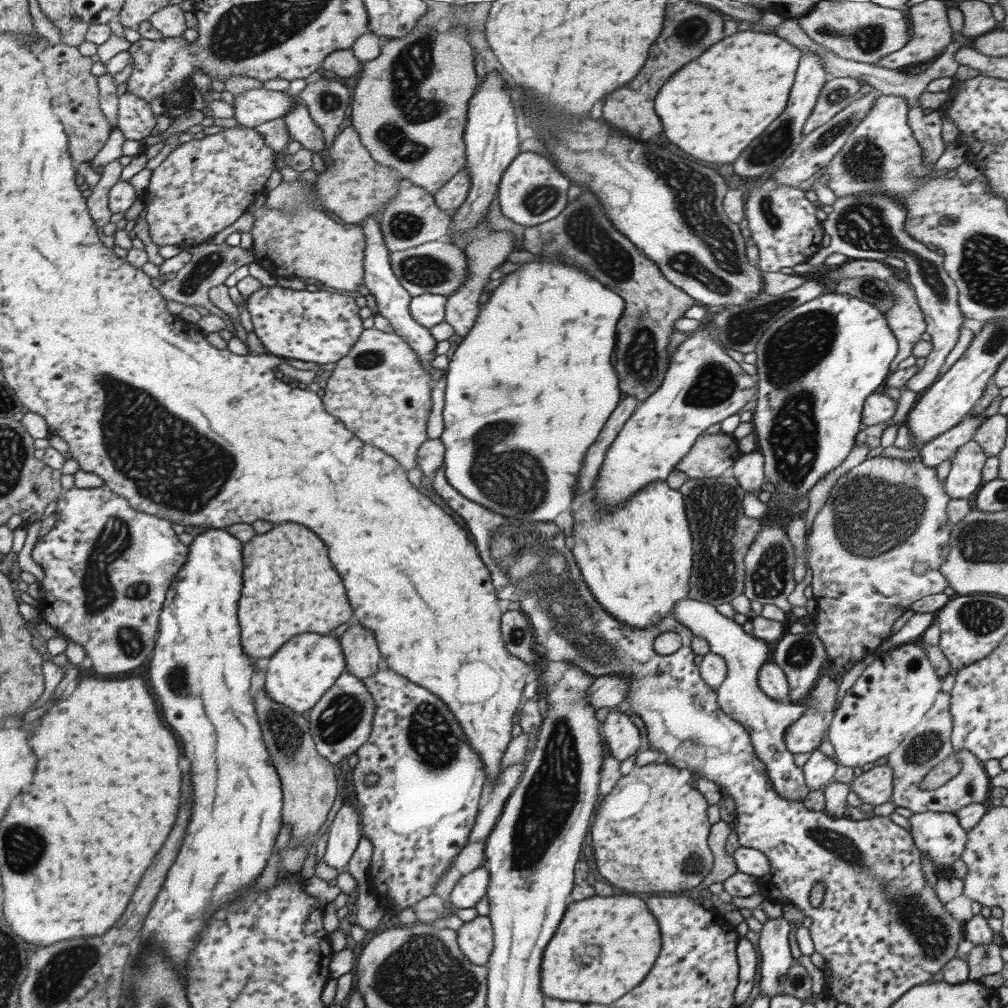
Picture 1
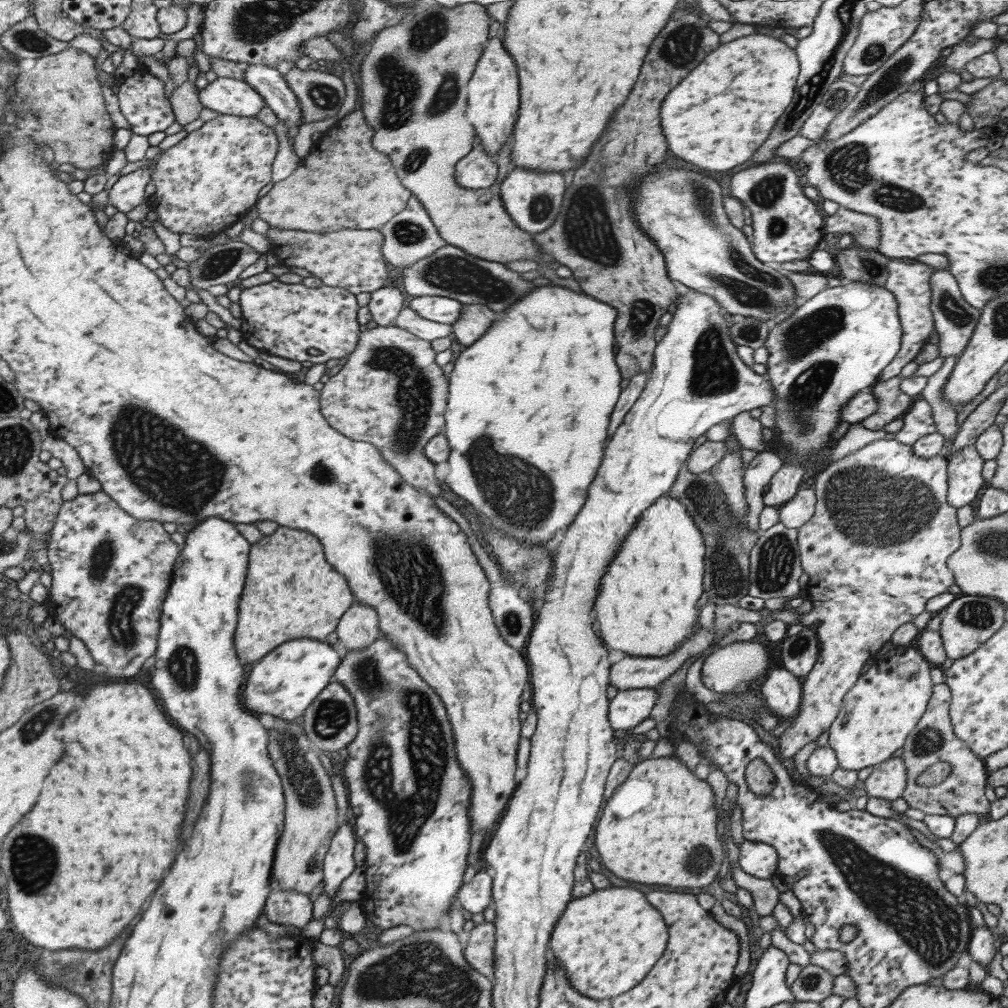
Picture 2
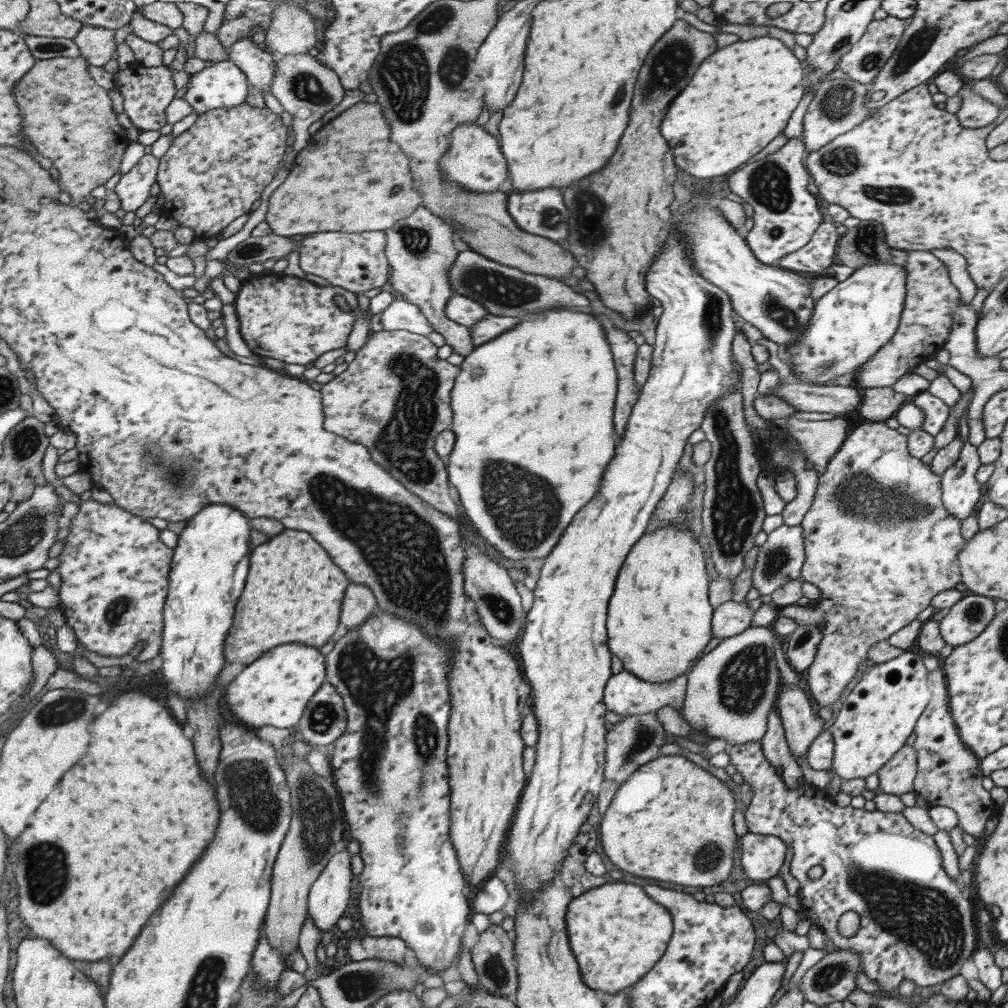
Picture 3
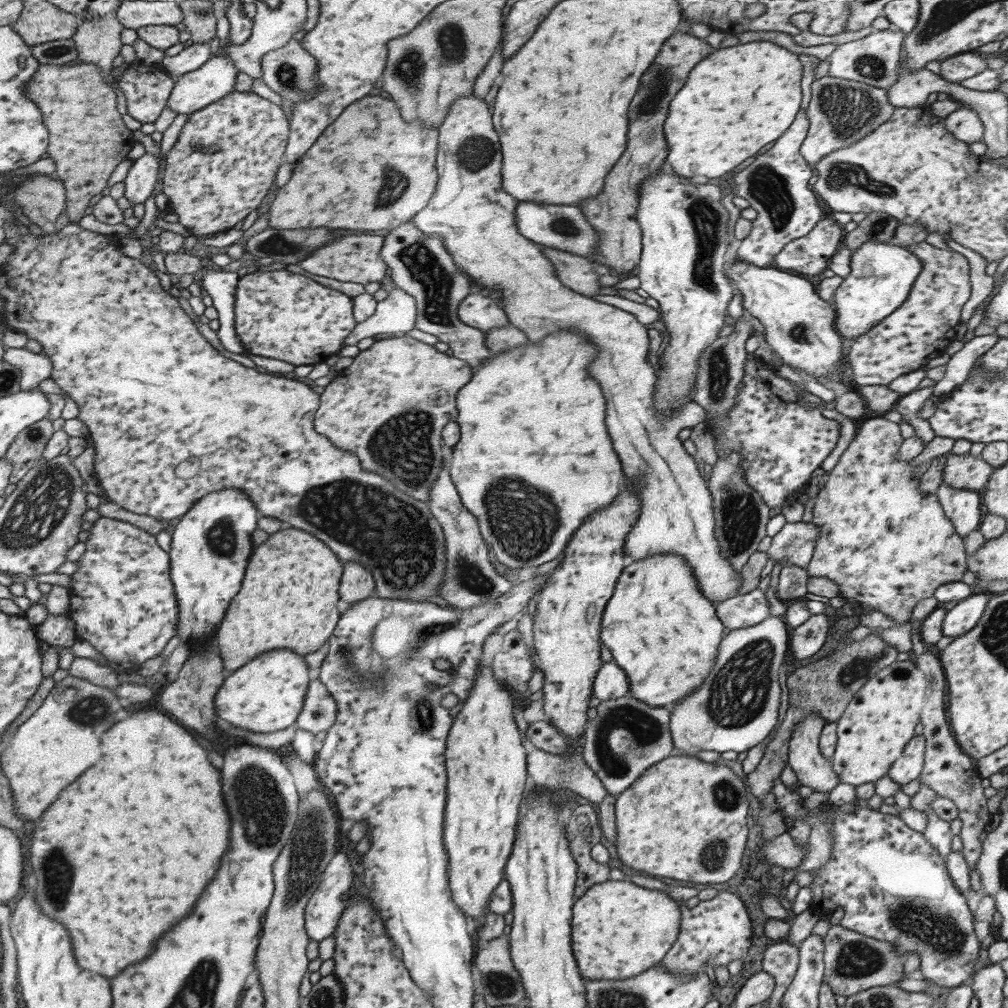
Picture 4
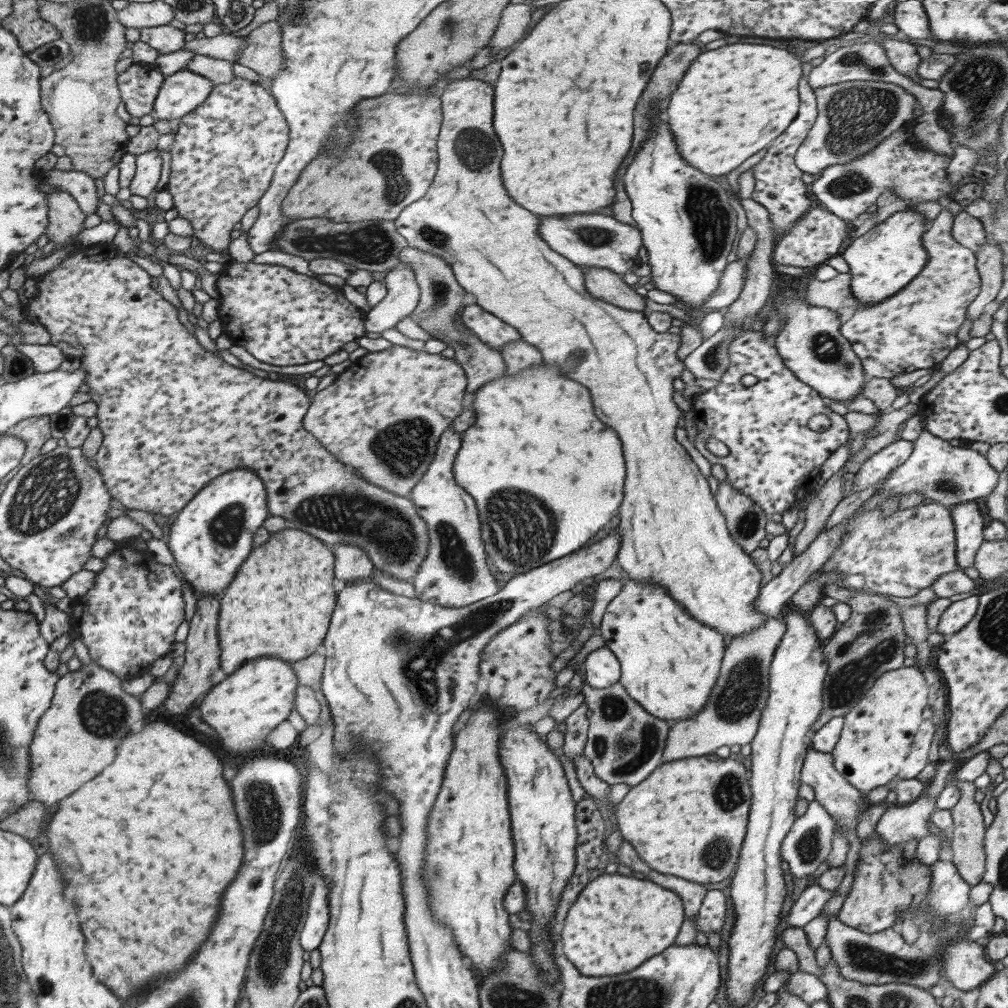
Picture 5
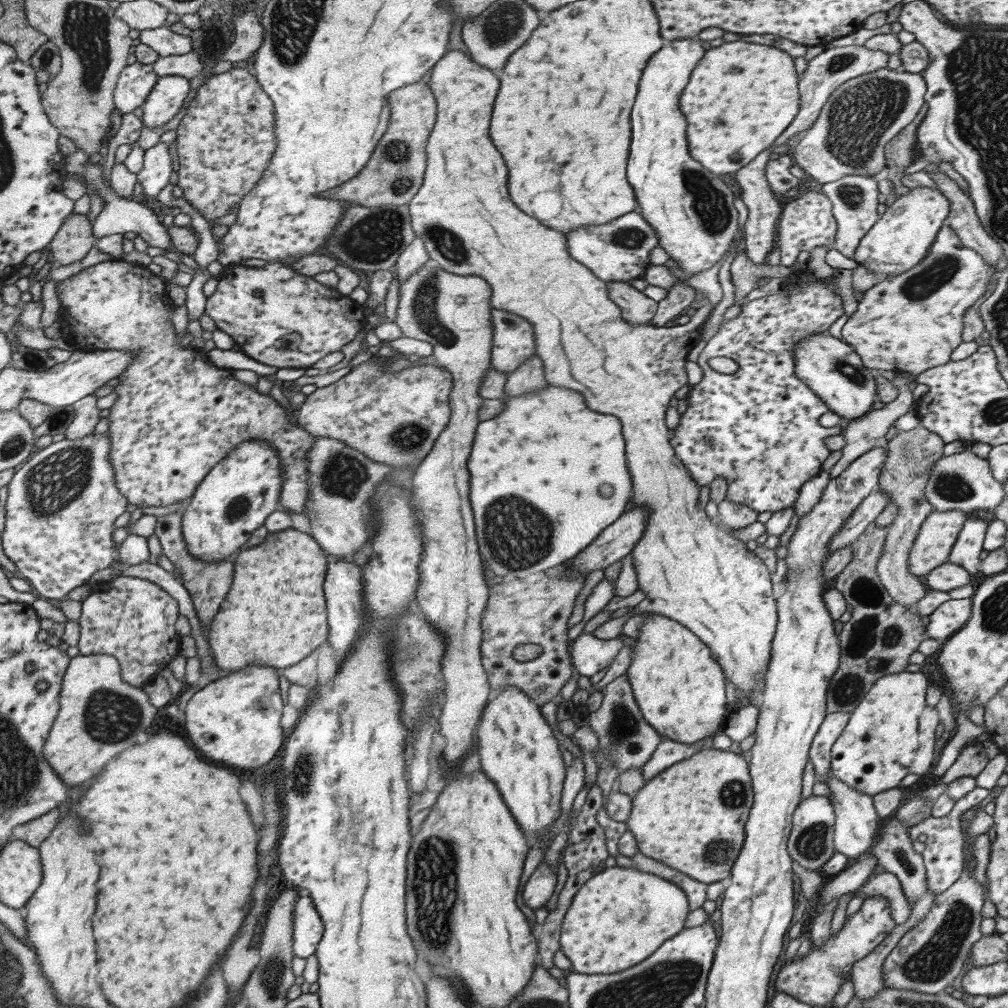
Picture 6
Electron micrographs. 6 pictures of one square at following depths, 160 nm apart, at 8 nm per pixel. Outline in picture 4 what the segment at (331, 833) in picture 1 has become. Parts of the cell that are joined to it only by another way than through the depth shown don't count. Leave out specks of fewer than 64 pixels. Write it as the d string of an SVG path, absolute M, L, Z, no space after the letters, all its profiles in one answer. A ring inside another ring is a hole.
M338 850L324 868L317 888L309 897L304 908L304 927L310 940L319 942L334 931L348 900L347 893L349 886L351 886L351 878L353 878L353 872L347 857L345 857L345 853Z

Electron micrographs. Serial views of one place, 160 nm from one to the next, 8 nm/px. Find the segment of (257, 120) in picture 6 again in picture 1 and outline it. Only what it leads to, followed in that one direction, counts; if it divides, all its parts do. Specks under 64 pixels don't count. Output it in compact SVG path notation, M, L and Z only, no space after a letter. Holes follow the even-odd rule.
M253 127L224 128L218 134L179 144L160 165L150 170L149 183L143 192L144 219L151 242L159 247L171 245L185 249L191 244L208 241L213 234L231 226L263 193L265 181L275 165L274 160L275 152L265 147L263 137L257 135Z

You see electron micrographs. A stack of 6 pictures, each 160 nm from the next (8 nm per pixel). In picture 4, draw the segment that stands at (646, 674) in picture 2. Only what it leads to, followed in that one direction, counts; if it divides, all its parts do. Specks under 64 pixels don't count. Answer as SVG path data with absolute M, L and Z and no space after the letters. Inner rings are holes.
M753 589L747 594L735 595L714 606L717 619L730 631L745 628L769 618L769 602L763 591Z

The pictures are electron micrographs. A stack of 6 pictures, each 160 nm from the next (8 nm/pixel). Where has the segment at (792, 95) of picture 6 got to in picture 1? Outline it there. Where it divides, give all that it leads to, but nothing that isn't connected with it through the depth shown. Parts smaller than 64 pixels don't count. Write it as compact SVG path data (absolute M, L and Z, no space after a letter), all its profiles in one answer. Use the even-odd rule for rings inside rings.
M745 30L719 40L701 56L679 68L679 72L675 72L675 76L671 76L659 88L653 106L655 114L661 120L663 134L673 146L677 146L689 156L695 156L711 164L733 162L739 156L739 152L783 112L800 57L799 52L798 48L783 42L777 35L773 36L773 33L763 34Z

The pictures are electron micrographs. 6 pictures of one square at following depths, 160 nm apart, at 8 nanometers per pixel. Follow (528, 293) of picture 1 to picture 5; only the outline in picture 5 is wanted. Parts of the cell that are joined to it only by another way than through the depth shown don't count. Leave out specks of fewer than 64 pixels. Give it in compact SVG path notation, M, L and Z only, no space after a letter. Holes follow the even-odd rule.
M541 362L534 367L520 370L515 375L508 375L504 372L499 378L482 384L472 393L471 410L474 412L475 418L473 424L477 428L470 426L460 433L460 445L452 462L452 470L457 485L471 496L476 505L480 524L480 540L483 542L485 554L489 556L489 560L493 562L493 566L499 572L513 572L514 575L518 575L577 551L586 541L599 532L607 522L611 521L611 515L621 504L624 482L624 460L621 454L622 448L619 446L620 440L617 440L615 434L611 430L607 430L605 424L601 424L593 416L591 398L589 398L587 388L578 382L569 380L569 378L563 378L561 372L557 372L557 368ZM489 502L535 502L535 504L543 502L543 504L541 504L541 508L535 510L535 506L533 508L521 508L517 504L489 504Z

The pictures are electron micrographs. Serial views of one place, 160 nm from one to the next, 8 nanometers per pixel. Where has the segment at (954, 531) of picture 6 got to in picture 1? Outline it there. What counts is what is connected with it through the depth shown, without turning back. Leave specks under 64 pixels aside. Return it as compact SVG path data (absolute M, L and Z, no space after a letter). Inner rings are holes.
M877 455L875 457L865 459L857 466L854 466L849 470L849 473L841 476L833 487L829 491L829 498L825 501L825 504L821 506L819 512L813 517L809 533L803 540L804 551L804 566L807 566L811 570L812 579L810 581L812 586L812 596L815 599L815 613L811 616L815 619L815 634L817 638L822 642L823 648L826 650L827 664L820 673L820 676L816 680L814 687L810 690L808 696L803 702L803 706L806 708L805 712L795 721L789 725L786 730L785 750L791 754L812 752L820 745L822 734L828 729L830 720L836 709L835 706L835 692L837 692L837 686L841 681L842 675L859 662L867 654L873 654L882 645L882 640L889 634L893 622L903 614L903 612L911 608L911 604L916 600L933 594L939 594L943 592L943 589L947 586L947 581L944 576L939 572L941 563L945 560L949 551L949 532L950 524L948 523L947 507L949 504L949 498L944 492L944 483L937 478L937 472L935 468L925 466L920 461L900 461L897 459L891 459L891 457L881 457Z

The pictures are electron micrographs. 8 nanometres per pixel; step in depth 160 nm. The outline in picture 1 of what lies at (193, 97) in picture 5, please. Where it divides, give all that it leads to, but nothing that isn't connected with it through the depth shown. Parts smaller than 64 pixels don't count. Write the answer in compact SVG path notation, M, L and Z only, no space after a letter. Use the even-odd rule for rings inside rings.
M262 87L250 88L233 96L233 118L243 127L253 128L268 120L283 118L296 100L284 91L265 90Z

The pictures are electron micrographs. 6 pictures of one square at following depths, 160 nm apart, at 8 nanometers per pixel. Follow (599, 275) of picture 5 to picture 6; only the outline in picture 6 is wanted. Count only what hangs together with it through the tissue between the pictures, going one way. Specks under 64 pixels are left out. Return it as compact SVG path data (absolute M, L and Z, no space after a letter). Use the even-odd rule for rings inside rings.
M627 281L606 283L609 300L620 308L621 316L630 325L651 325L650 320L656 311L657 303L647 298L641 291L631 287Z

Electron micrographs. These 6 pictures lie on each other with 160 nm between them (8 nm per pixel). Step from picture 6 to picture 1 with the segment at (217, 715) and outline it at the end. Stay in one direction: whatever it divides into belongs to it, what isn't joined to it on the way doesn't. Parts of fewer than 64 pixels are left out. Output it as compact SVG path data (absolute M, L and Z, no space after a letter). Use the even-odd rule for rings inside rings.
M301 634L287 640L271 658L265 670L263 688L268 697L293 712L304 714L329 690L346 668L339 641L330 634Z

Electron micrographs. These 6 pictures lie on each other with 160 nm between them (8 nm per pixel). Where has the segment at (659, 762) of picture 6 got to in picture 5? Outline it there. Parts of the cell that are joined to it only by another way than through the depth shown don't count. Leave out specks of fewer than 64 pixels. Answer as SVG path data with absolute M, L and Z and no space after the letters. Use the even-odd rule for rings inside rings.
M771 617L752 631L730 640L724 648L716 683L701 710L669 725L661 755L663 763L708 755L721 746L750 744L768 697L769 663L784 632L784 622Z

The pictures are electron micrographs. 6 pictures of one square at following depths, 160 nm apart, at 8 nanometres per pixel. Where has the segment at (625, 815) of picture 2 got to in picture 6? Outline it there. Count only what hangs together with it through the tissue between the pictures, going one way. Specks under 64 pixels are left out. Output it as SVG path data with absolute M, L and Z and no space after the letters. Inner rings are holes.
M706 747L643 783L630 799L632 805L625 820L626 830L632 834L638 852L643 856L662 862L704 885L726 882L743 844L743 826L752 805L752 796L746 756Z

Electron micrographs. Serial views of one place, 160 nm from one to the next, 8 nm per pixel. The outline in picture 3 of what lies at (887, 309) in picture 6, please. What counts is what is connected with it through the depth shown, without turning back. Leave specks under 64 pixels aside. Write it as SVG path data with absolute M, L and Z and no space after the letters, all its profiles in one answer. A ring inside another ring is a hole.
M909 250L907 251L907 259L901 265L905 269L905 298L903 310L900 312L899 324L893 336L867 362L860 364L860 368L855 372L853 385L860 390L884 386L891 387L903 374L911 372L918 364L924 363L931 355L937 353L949 334L950 316L961 303L957 289L949 281L946 266L936 257L933 257L929 251Z

